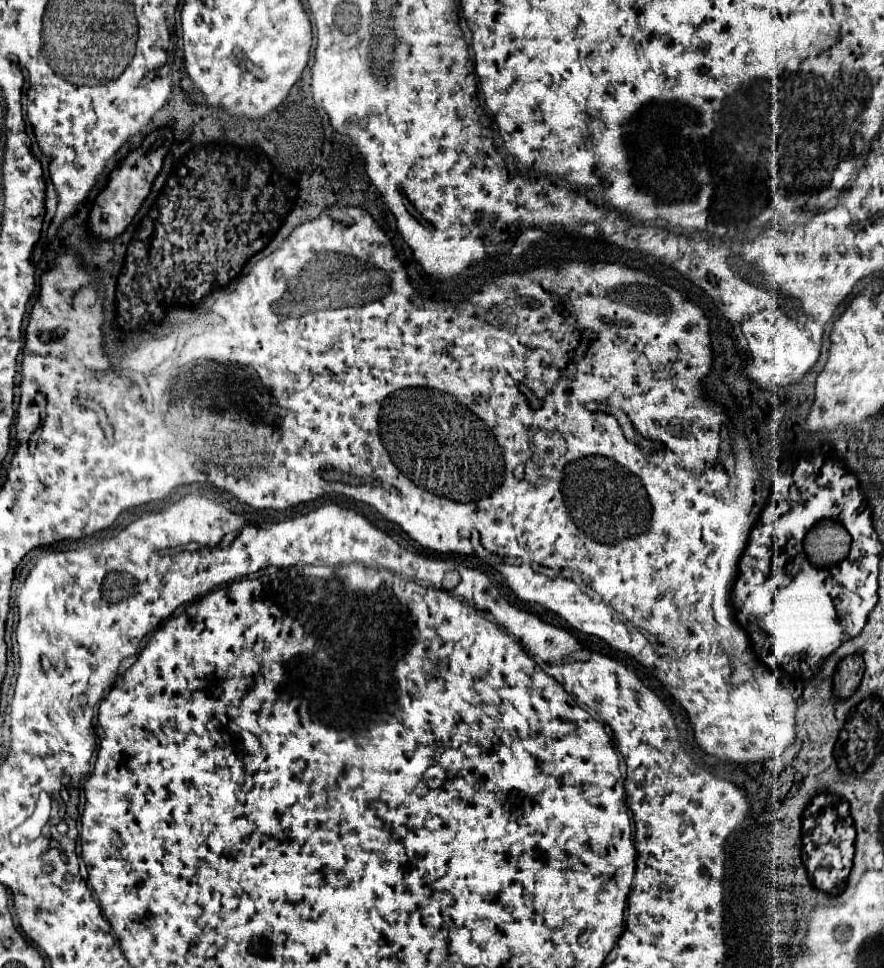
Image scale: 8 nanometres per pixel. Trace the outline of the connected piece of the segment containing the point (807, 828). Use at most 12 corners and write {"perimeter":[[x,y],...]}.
{"perimeter":[[816,795],[802,819],[802,861],[826,895],[844,891],[856,831],[848,803]]}

